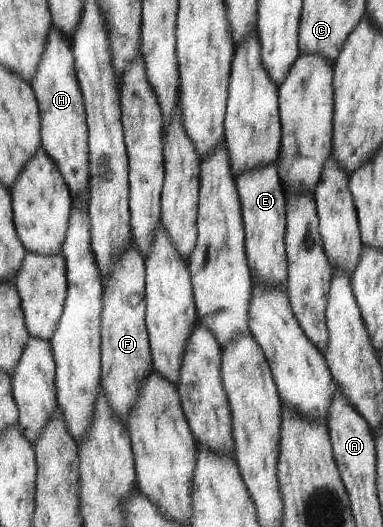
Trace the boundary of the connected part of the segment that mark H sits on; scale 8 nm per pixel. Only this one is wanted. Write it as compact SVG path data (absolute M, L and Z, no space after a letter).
M56 24L50 26L50 35L46 40L46 53L38 66L36 76L32 78L31 86L37 95L41 107L41 136L44 150L58 162L62 176L69 184L73 201L90 201L90 150L89 127L85 110L85 99L78 81L73 43L71 38L62 34Z

